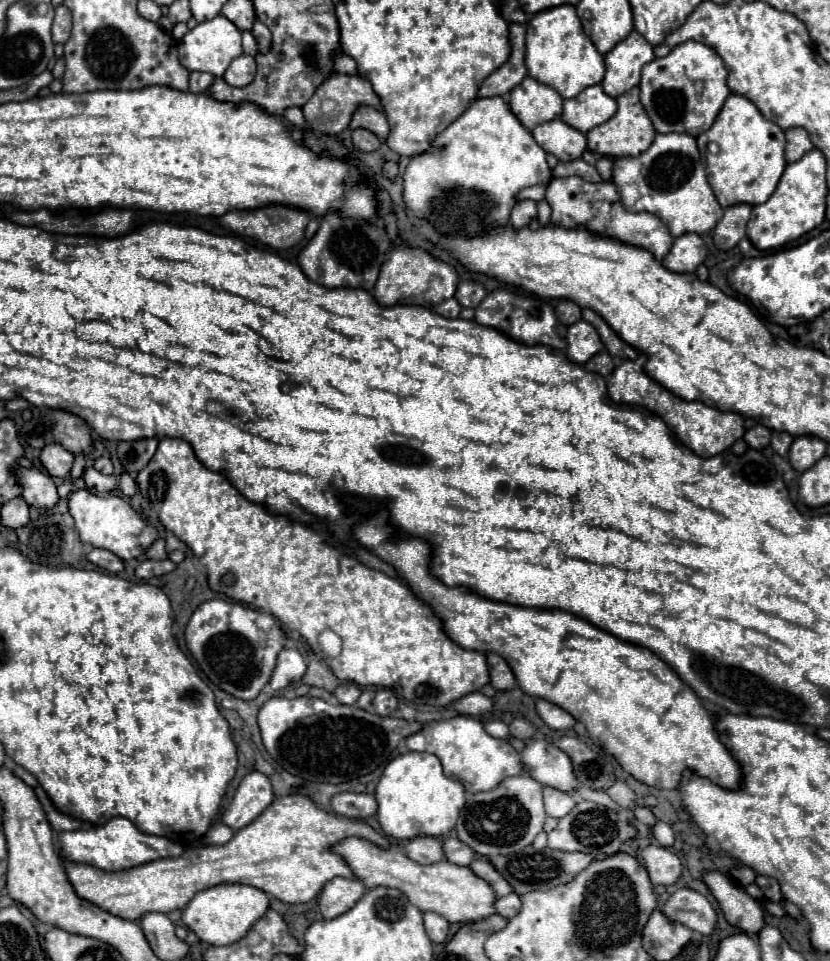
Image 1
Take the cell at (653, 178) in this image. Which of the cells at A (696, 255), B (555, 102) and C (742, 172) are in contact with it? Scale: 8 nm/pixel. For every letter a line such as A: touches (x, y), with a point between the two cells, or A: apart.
A: touches (689, 232)
B: apart
C: touches (706, 174)

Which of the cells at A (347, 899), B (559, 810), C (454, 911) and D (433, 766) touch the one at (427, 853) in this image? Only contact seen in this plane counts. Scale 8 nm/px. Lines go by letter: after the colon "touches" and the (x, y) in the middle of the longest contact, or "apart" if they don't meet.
A: apart
B: apart
C: touches (415, 860)
D: touches (422, 835)

